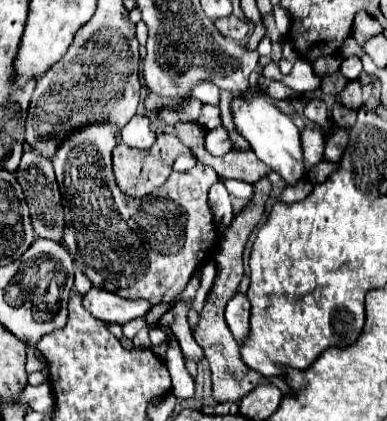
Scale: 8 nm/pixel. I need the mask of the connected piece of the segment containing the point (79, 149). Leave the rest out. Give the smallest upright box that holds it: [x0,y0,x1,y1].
[53,122,219,304]

